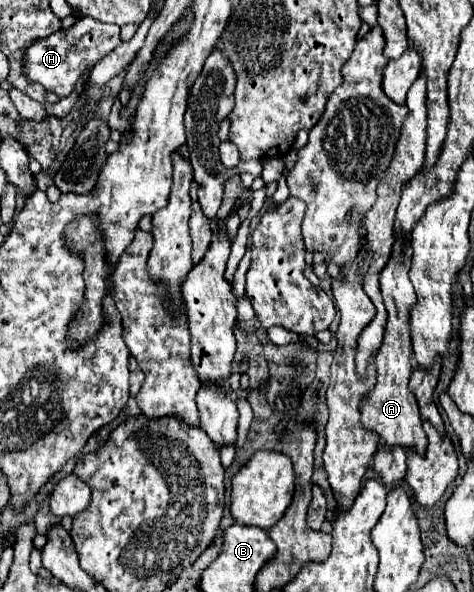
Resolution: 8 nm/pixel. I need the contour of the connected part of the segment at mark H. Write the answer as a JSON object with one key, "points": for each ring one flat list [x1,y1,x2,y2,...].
{"points":[[81,17,77,23,67,31,57,31,49,37,35,39,23,55,23,75,29,83,43,85,45,91,55,93,59,97,67,97,73,89,77,79,83,71,91,71,93,65,111,53,119,45,119,25,95,21,91,17]]}

